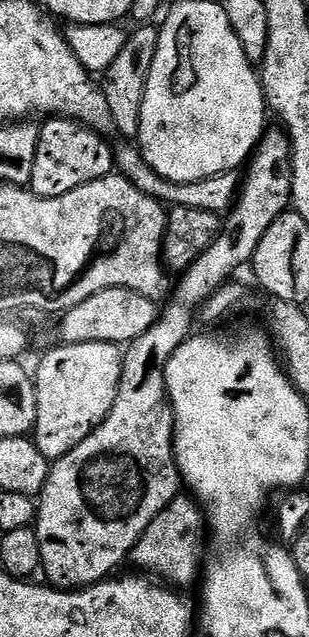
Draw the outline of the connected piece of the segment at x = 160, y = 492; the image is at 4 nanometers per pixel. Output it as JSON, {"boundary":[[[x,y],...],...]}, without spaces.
{"boundary":[[[273,131],[267,132],[262,140],[258,142],[258,148],[254,156],[250,158],[248,168],[245,170],[244,180],[238,199],[234,203],[234,208],[230,210],[228,216],[225,218],[221,233],[218,234],[216,240],[208,247],[208,251],[204,251],[204,255],[200,255],[200,259],[196,259],[196,263],[192,263],[188,266],[186,272],[177,278],[176,284],[172,289],[174,302],[172,302],[167,309],[163,308],[161,310],[157,323],[154,324],[148,332],[144,335],[140,335],[140,339],[136,339],[125,346],[122,355],[120,387],[118,388],[116,403],[112,407],[112,411],[102,420],[101,425],[88,435],[88,439],[84,439],[76,448],[72,451],[68,451],[68,455],[57,458],[57,460],[51,464],[46,486],[42,488],[42,492],[36,501],[36,528],[38,531],[38,538],[40,539],[41,572],[43,574],[46,573],[47,579],[45,578],[45,580],[55,589],[61,589],[63,591],[85,589],[89,586],[97,585],[99,581],[107,580],[107,578],[113,574],[110,572],[112,572],[122,560],[125,562],[127,558],[129,558],[130,552],[134,549],[134,545],[140,539],[140,535],[144,535],[148,523],[152,523],[152,519],[156,519],[156,515],[160,515],[160,511],[164,511],[164,507],[168,507],[168,503],[172,503],[172,499],[179,496],[180,474],[177,465],[174,463],[174,408],[170,406],[166,395],[166,364],[170,356],[172,356],[172,354],[174,354],[191,336],[192,330],[190,330],[190,328],[194,325],[194,317],[196,321],[196,314],[201,310],[202,306],[205,305],[223,285],[227,284],[227,282],[233,278],[230,276],[232,276],[237,269],[242,269],[245,265],[247,268],[247,266],[253,262],[254,256],[256,255],[256,247],[260,247],[260,239],[264,239],[264,231],[268,231],[268,227],[272,227],[272,223],[276,223],[276,219],[280,219],[282,214],[291,208],[292,167],[290,166],[290,138],[286,136],[285,132],[277,132],[278,133],[273,133]]]}

